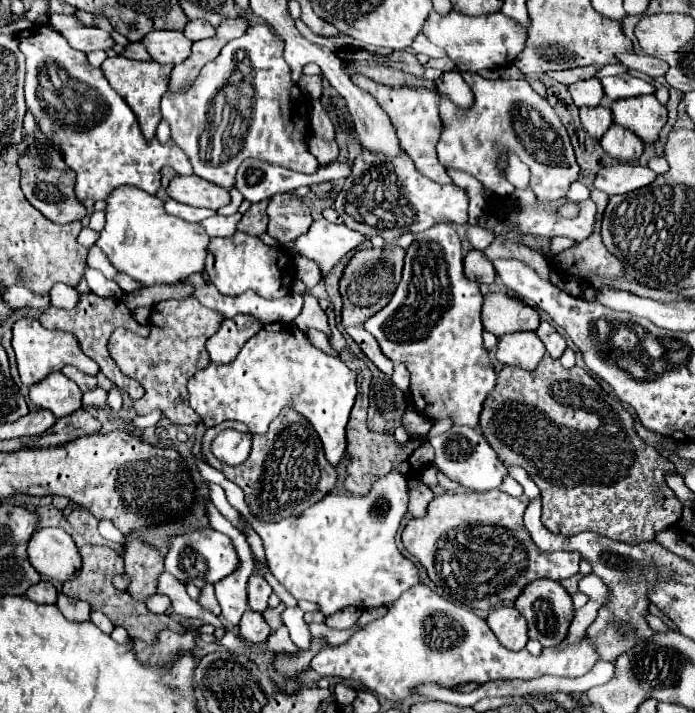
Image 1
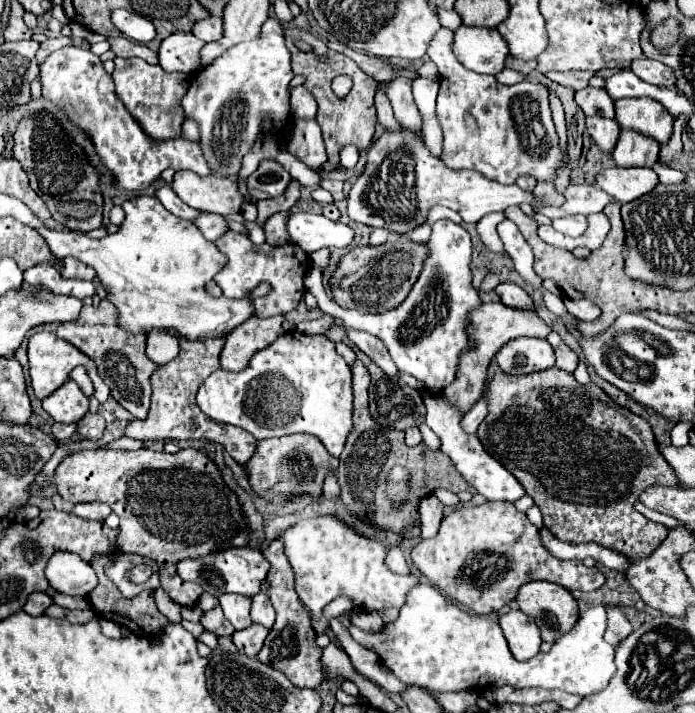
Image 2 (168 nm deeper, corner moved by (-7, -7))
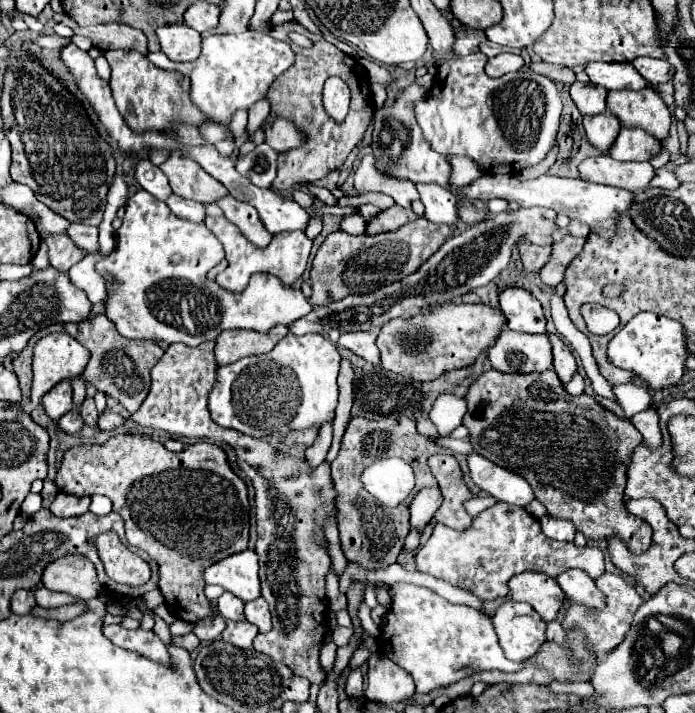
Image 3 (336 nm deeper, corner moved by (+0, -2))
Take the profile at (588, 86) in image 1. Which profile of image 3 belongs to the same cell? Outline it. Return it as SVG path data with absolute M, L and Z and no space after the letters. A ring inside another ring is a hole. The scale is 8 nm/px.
M572 83L570 97L582 115L600 115L606 111L606 89L594 83Z

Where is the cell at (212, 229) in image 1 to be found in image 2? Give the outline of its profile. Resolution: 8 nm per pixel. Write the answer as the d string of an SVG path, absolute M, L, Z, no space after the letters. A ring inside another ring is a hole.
M203 212L203 214L199 214L195 220L193 220L193 224L203 232L203 236L207 238L207 240L217 240L225 230L227 230L227 222L225 222L225 218L223 216L219 216L219 214L209 214L209 212Z

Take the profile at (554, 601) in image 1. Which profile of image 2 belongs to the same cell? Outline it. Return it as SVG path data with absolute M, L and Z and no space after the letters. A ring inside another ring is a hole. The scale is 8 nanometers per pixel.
M527 582L517 594L519 610L527 612L539 624L545 642L555 642L563 632L569 632L577 618L577 600L569 590L553 582Z

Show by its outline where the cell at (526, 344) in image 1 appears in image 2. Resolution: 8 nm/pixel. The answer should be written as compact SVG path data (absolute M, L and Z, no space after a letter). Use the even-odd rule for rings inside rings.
M515 338L495 354L495 360L507 374L531 374L555 366L553 348L541 338Z

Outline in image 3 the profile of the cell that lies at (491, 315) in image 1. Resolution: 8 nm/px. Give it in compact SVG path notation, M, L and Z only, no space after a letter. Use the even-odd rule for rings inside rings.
M444 303L424 315L392 319L378 335L382 367L402 375L404 379L432 381L444 371L470 367L482 351L494 345L504 325L508 325L504 313L486 303Z

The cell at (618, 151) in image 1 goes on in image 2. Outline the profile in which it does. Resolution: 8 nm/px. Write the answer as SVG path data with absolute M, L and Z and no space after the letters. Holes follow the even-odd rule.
M621 130L619 142L613 150L617 166L653 166L659 156L659 144L635 130Z

